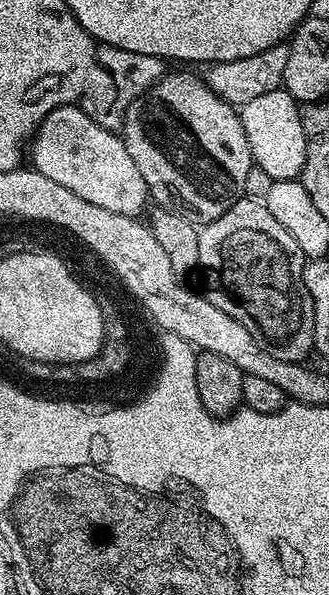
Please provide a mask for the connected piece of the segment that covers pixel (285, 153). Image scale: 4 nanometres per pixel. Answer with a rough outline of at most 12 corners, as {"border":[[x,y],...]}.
{"border":[[281,88],[239,107],[255,166],[273,182],[306,164],[301,103]]}

